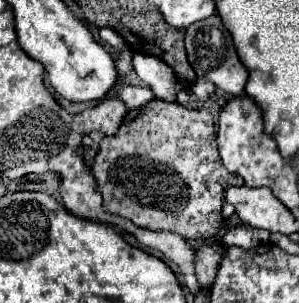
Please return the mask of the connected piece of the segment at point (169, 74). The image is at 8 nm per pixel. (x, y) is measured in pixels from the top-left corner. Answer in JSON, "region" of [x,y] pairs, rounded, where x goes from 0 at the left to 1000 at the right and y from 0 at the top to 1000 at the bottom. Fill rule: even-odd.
{"region":[[[448,178],[448,231],[462,257],[508,290],[515,317],[555,337],[589,337],[589,251],[582,238],[515,185]]]}

